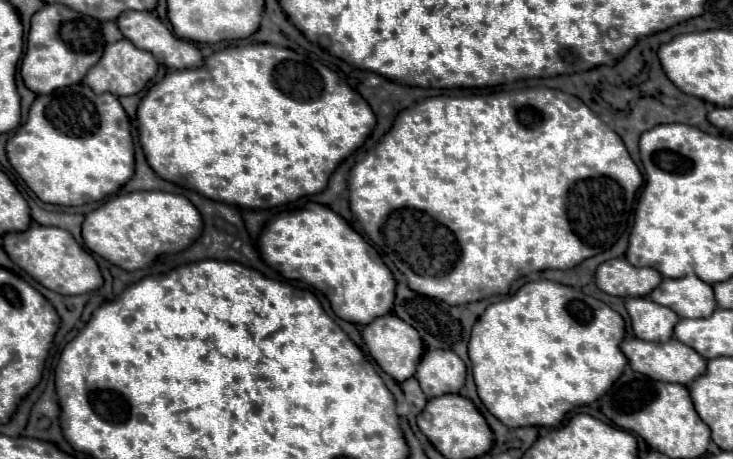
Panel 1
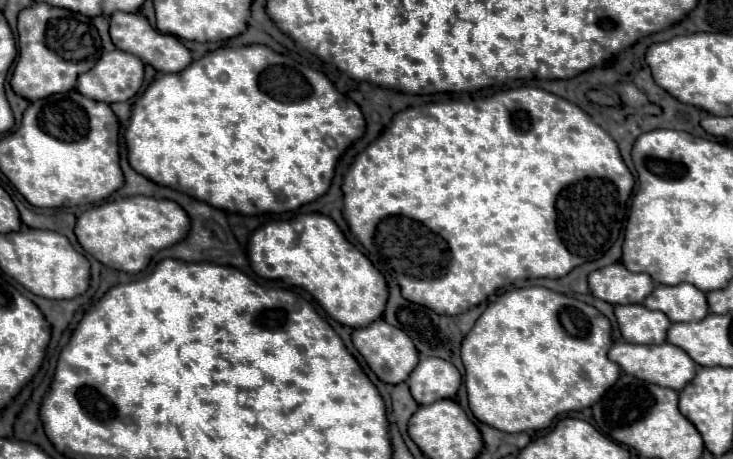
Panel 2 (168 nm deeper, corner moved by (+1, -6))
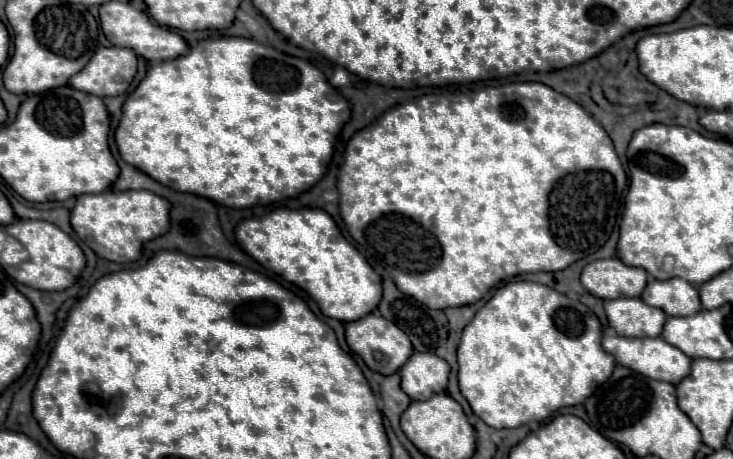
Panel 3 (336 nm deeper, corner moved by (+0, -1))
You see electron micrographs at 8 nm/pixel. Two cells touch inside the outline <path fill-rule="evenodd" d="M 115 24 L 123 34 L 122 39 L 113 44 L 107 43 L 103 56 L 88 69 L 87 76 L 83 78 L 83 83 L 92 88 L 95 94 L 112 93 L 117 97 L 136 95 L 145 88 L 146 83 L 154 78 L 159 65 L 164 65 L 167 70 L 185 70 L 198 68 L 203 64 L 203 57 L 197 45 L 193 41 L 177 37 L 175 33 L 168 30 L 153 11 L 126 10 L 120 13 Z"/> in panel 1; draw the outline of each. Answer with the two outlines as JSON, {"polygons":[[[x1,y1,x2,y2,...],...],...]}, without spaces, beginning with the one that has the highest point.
{"polygons":[[[126,10,120,13,115,24,123,34,123,38,130,40,136,48,151,52,159,65,164,65,167,70,198,68,203,64,203,57,197,45,193,41,177,37,175,33,168,30,153,11]],[[123,38,114,42,113,44,107,43,103,50,103,56,96,64,93,64,90,69,88,69,87,76,83,78,83,83,88,85,95,94,112,93,112,95,117,97,136,95,141,92,151,79,157,74,159,63,156,61,151,52,146,52,146,50,140,50,136,48,130,40]]]}

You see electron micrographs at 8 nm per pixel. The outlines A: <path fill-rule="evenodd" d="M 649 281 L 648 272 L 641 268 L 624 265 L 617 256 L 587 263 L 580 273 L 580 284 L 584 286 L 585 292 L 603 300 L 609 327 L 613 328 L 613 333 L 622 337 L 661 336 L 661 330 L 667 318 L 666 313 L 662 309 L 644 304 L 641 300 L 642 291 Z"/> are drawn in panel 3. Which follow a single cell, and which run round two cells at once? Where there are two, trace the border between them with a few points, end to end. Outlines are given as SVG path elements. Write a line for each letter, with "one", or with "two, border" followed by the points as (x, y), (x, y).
A: two, border (640, 298), (619, 296), (603, 300)

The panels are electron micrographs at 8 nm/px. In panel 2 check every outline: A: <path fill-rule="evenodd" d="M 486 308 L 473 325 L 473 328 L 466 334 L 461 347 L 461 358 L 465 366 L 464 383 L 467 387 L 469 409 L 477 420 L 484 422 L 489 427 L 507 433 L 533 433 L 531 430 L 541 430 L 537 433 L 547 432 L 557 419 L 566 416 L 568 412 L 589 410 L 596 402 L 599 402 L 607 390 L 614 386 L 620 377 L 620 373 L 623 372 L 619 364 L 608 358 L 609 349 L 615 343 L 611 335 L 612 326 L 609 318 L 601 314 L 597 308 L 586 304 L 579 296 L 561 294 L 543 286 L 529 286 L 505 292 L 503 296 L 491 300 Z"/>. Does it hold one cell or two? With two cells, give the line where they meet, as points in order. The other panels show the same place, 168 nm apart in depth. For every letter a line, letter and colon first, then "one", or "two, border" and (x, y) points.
A: one

